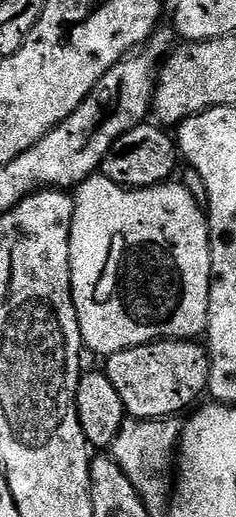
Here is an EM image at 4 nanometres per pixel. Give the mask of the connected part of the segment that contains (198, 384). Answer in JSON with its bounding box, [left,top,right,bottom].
[104,339,210,419]

